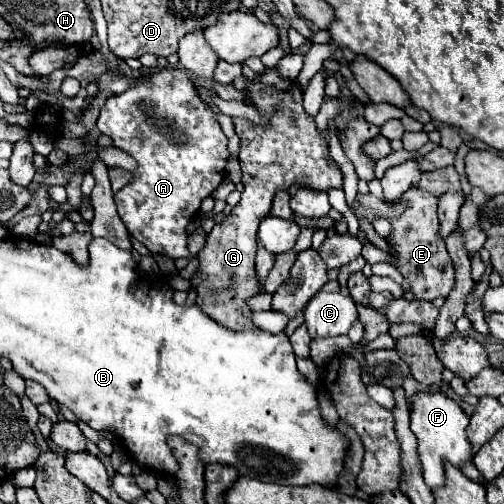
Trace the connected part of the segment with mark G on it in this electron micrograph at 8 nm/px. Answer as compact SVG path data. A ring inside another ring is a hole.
M267 69L267 73L259 75L247 85L245 95L245 101L255 105L271 121L271 127L263 129L245 119L235 119L235 131L241 137L239 161L245 191L241 193L241 201L233 207L233 211L225 215L225 219L207 235L207 243L197 255L199 269L189 279L191 289L197 291L195 303L205 311L205 315L217 319L217 323L229 327L231 331L257 329L251 321L251 309L247 307L247 299L261 293L255 273L255 237L261 219L271 211L275 191L289 189L295 181L317 191L327 191L333 187L339 189L343 185L343 175L337 163L329 157L327 131L319 133L313 117L303 111L303 93L299 91L297 83L283 79L275 69Z

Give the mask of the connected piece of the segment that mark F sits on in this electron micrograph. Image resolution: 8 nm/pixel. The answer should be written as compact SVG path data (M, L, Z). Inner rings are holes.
M419 391L413 397L411 403L411 431L419 439L419 459L423 463L423 475L425 483L435 489L441 487L445 481L443 473L443 463L449 461L451 465L459 467L461 461L469 461L469 441L465 435L465 429L469 425L469 417L465 411L447 395L443 393L429 393L429 391Z

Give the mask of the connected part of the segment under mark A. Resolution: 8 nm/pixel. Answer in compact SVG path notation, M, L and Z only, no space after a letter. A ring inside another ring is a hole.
M157 71L157 77L165 79L153 77L147 75L127 91L109 97L97 127L113 139L115 147L139 163L131 183L115 193L115 205L129 235L151 253L169 259L191 259L185 227L197 215L201 201L225 179L229 159L227 137L209 103L199 97L187 71Z

